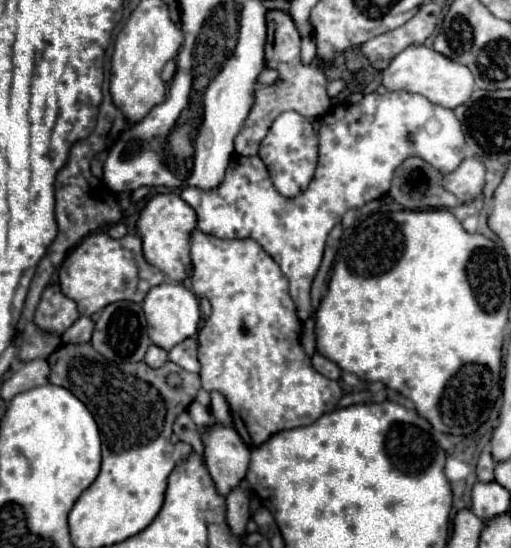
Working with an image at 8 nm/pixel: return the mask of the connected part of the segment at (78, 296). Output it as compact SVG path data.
M94 232L84 238L84 242L80 242L80 246L76 246L76 250L72 250L62 262L58 276L60 288L78 304L78 310L84 316L92 316L104 306L120 300L142 302L150 288L164 282L164 274L144 260L138 236L128 234L114 240L108 238L106 232Z

